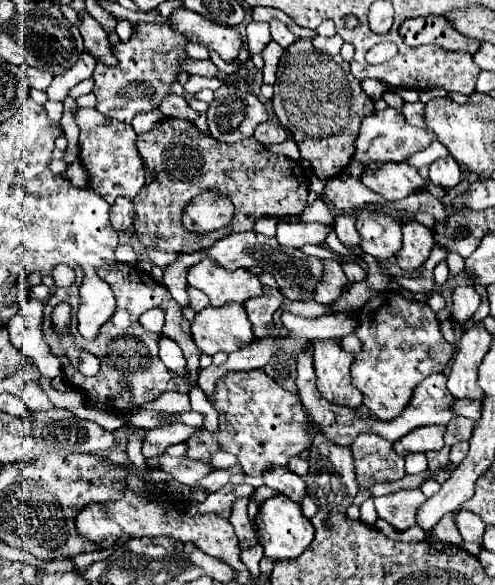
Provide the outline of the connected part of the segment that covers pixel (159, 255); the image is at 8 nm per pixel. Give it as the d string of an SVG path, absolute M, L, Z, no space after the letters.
M146 249L146 253L148 253L150 261L156 263L158 267L164 267L164 265L168 265L168 263L172 263L176 259L174 253L164 253L164 251L154 251L154 249Z

